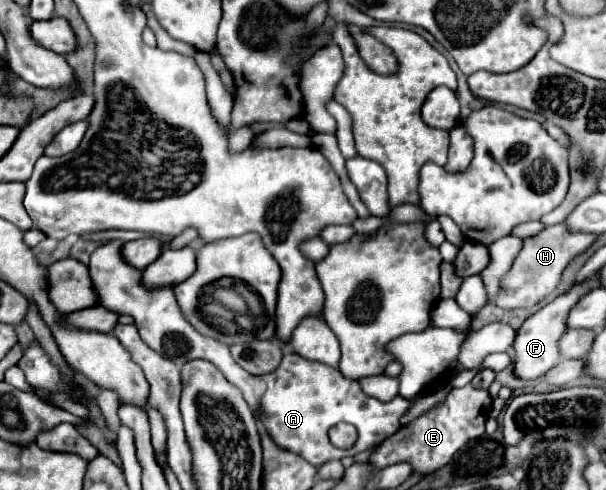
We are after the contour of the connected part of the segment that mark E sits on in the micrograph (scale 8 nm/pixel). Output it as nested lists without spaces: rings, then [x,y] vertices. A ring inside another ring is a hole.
[[[471,383],[461,389],[451,389],[445,403],[431,409],[429,413],[415,419],[411,425],[401,427],[395,435],[385,439],[375,453],[371,455],[369,463],[375,469],[383,469],[393,463],[411,463],[417,473],[433,473],[435,469],[445,467],[453,455],[471,439],[477,439],[485,433],[485,421],[491,411],[491,395],[485,389],[475,389]]]

